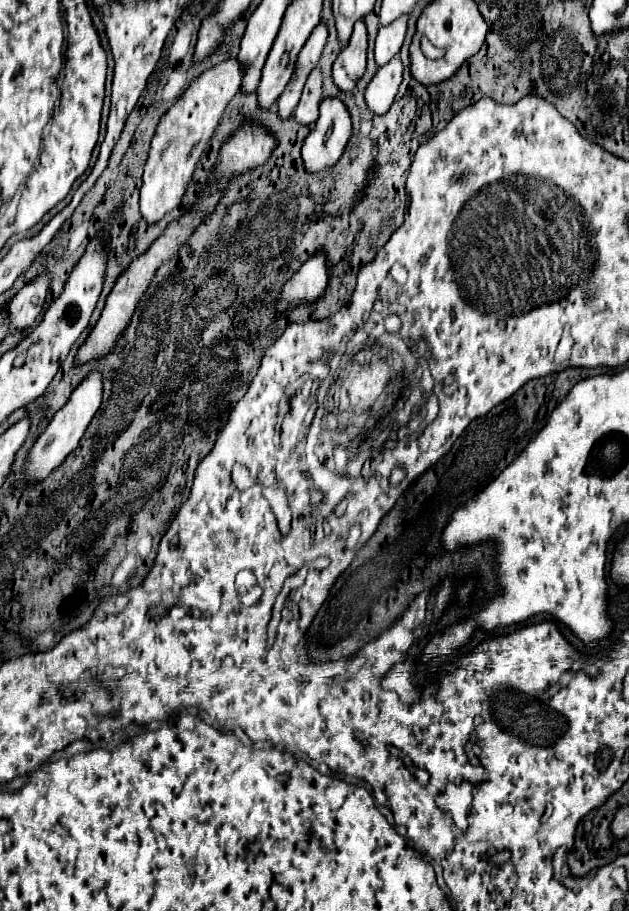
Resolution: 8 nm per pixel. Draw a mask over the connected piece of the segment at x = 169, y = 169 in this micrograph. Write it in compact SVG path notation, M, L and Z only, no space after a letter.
M224 60L208 70L204 70L186 90L184 94L164 112L156 134L152 138L150 154L144 166L142 188L140 188L140 210L148 224L162 220L172 208L180 204L182 194L192 178L192 172L214 134L218 120L232 100L234 94L240 92L242 84L242 66L238 60Z

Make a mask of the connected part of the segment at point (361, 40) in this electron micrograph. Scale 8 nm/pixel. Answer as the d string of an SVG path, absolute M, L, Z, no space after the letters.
M358 20L350 38L350 46L338 54L332 66L332 80L342 92L352 92L356 82L362 78L366 70L366 48L366 24Z

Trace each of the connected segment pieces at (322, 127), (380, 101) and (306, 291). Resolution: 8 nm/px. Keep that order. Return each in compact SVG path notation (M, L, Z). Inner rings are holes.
M324 98L320 104L320 118L302 146L306 172L334 166L350 140L350 130L352 122L346 106L338 98Z
M396 56L386 66L380 66L370 84L366 86L364 100L368 110L372 110L374 114L386 114L394 102L400 82L402 82L402 62Z
M318 252L302 268L288 280L282 288L280 300L276 304L276 312L284 314L302 302L314 302L324 296L328 284L328 266L324 252Z

